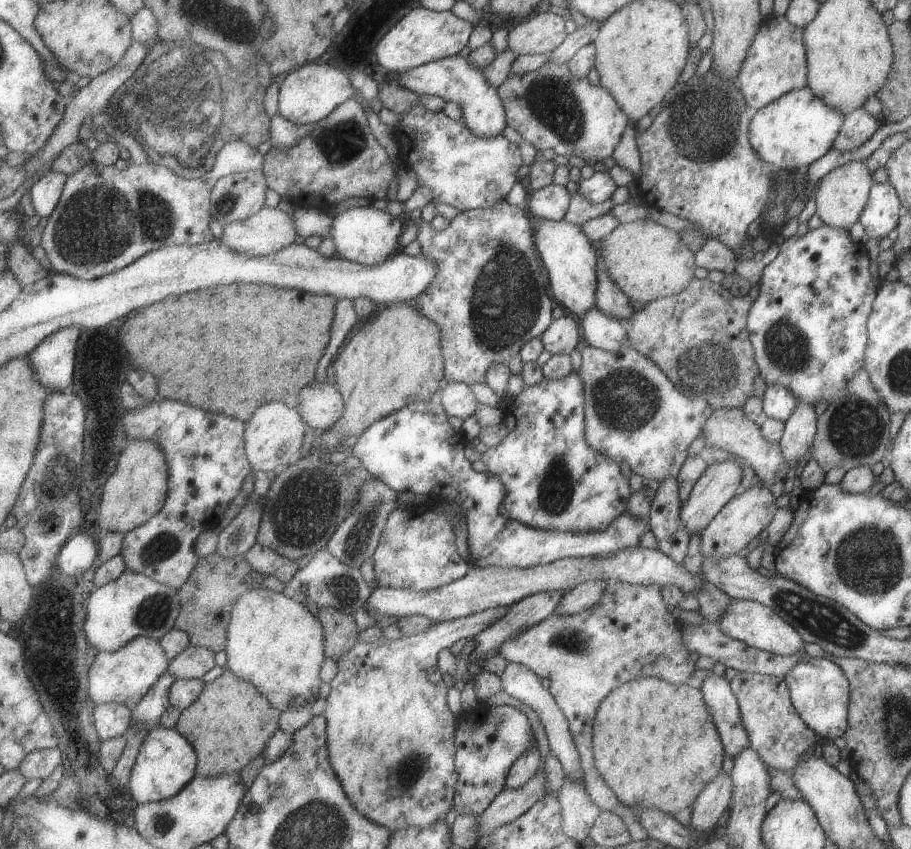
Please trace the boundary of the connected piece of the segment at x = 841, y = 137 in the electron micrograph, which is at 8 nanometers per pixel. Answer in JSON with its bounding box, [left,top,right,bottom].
[832,107,881,152]

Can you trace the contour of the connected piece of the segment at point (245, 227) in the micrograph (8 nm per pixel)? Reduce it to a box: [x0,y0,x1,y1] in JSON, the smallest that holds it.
[221,206,300,257]

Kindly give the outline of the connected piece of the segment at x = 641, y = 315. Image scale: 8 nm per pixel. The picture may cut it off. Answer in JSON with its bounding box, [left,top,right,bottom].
[626,277,759,409]

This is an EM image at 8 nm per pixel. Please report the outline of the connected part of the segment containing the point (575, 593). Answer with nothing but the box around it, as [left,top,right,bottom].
[556,580,607,616]

